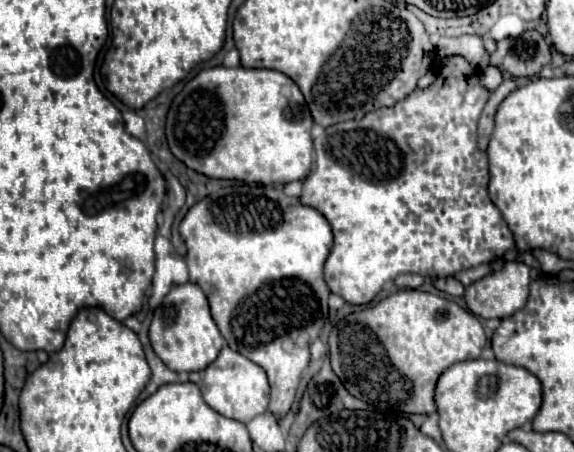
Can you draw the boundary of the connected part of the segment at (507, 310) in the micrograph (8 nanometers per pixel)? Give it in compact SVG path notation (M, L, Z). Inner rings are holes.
M517 261L506 262L506 266L500 271L492 272L480 280L476 280L472 286L466 288L466 306L472 314L480 318L506 318L512 316L516 310L520 310L526 304L528 298L528 284L530 284L530 270L526 264Z

